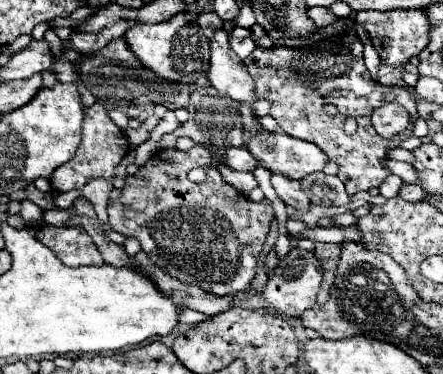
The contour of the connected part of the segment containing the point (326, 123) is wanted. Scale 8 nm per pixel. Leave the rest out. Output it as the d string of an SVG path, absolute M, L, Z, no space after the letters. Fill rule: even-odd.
M355 33L321 41L319 45L305 49L275 47L263 51L257 47L247 63L255 79L255 95L271 101L271 115L275 121L287 135L315 143L329 157L329 161L337 163L337 175L345 183L349 195L379 187L385 177L391 175L383 163L387 159L387 151L399 147L399 143L411 135L411 129L393 139L383 139L371 125L371 113L385 103L397 101L407 107L411 121L415 121L415 99L405 87L383 87L373 81L363 63L363 45ZM341 73L349 73L349 85ZM327 103L333 103L339 109L339 115L327 115L323 111ZM345 117L355 117L359 123L353 135L345 135L343 131Z

